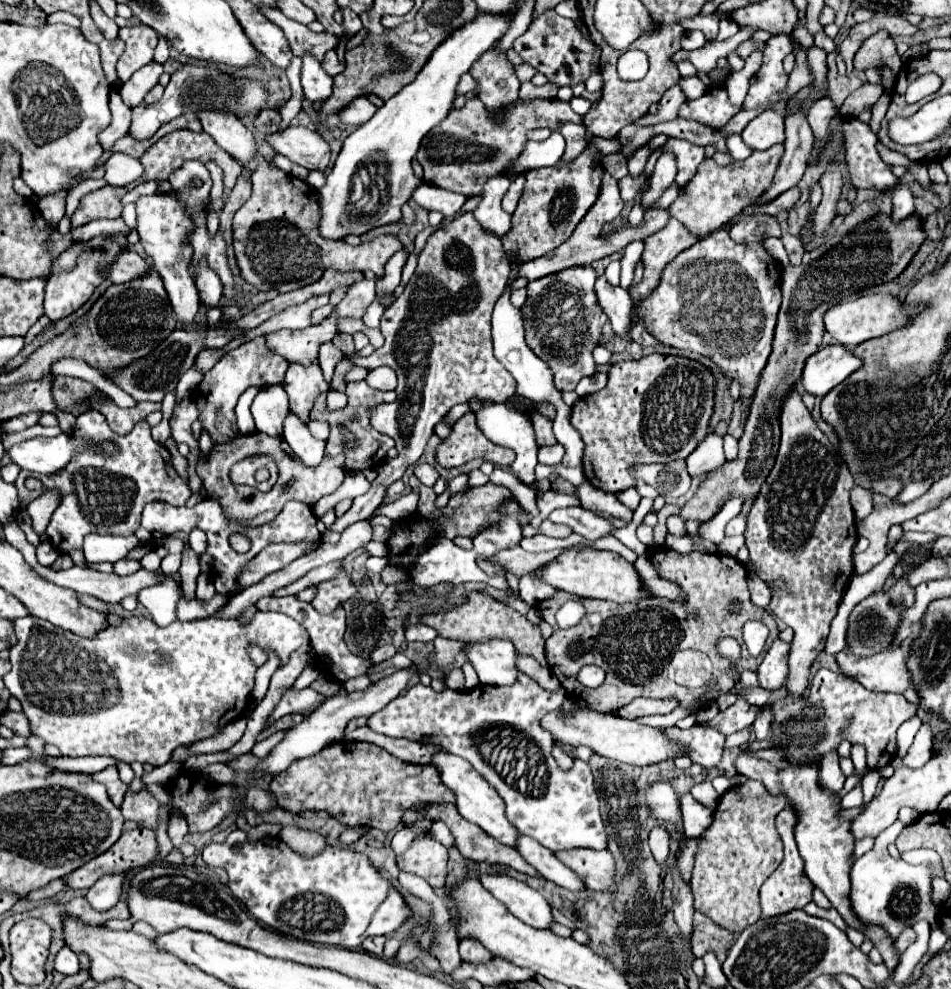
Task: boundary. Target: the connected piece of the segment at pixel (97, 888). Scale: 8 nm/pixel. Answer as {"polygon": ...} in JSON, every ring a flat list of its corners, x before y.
{"polygon":[[126,871,104,875,104,877,100,877,100,879,88,889,86,899,88,899,90,905,92,905,94,909,98,909,98,911,112,909,112,907,118,903,120,895,122,895,124,881,126,881]]}

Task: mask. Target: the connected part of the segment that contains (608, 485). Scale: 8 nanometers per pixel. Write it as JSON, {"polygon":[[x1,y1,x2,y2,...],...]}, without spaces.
{"polygon":[[648,355,642,359,626,359,612,363,608,369,608,383,602,391,582,397,572,407,572,425,580,431,586,449,582,467,586,471,586,479,606,491,620,493,630,487,636,487,636,479,630,469,636,465,648,463,670,463,674,459,686,459,698,443,708,435,708,421,712,417,714,407,714,377,712,373,690,359,684,357,664,357,664,355]]}

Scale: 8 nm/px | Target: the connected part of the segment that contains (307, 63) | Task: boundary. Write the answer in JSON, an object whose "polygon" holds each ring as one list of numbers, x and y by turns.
{"polygon":[[304,53,304,57,302,57,302,89,304,89,306,99,324,103,332,95,332,87,334,87,334,81,324,71,322,63,314,55]]}

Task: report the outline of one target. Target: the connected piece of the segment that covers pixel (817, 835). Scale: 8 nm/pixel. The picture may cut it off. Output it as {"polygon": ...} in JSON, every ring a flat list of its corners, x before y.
{"polygon":[[772,747,772,749,760,749,760,751,744,751,736,757,734,769,738,775,744,775,748,779,762,779,766,787,774,793,786,791,786,799,798,807,798,827,796,827,796,843,800,849,802,859,806,861,806,875,808,879,824,891,824,895,830,899,832,907,842,915,842,919,848,923,848,927,864,933,874,947,880,951,884,965,890,973,894,973,900,955,894,947,894,939,888,935,888,931,882,925,864,925,850,903,850,869,854,865,854,835,850,833,850,821,838,819,838,813,842,811,840,799,834,791,828,791,820,785,820,765,804,765,794,763,786,757,784,747]]}

